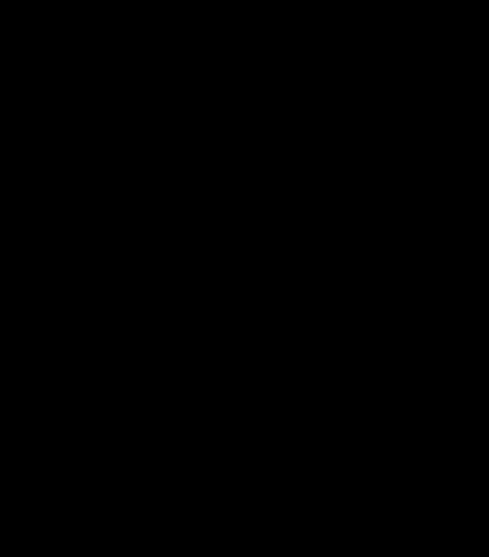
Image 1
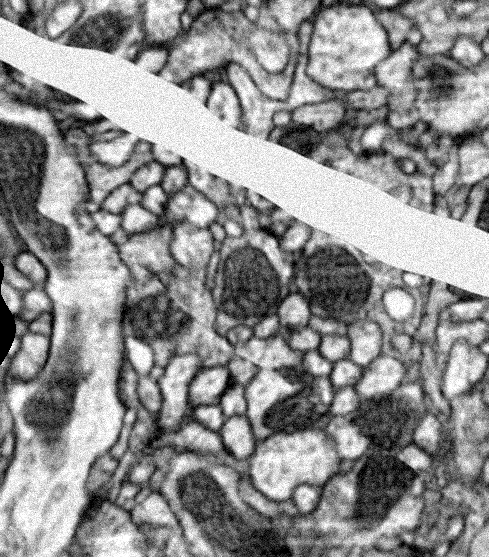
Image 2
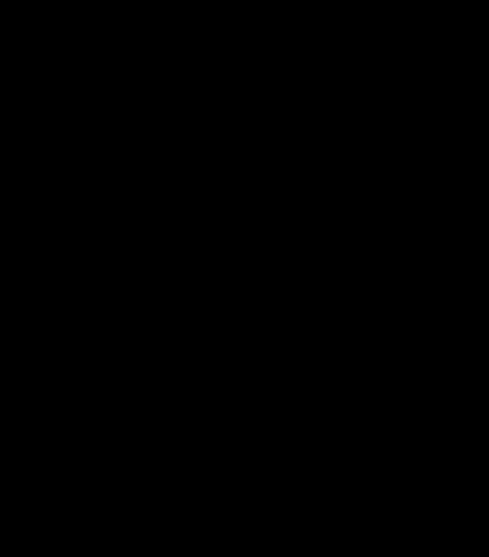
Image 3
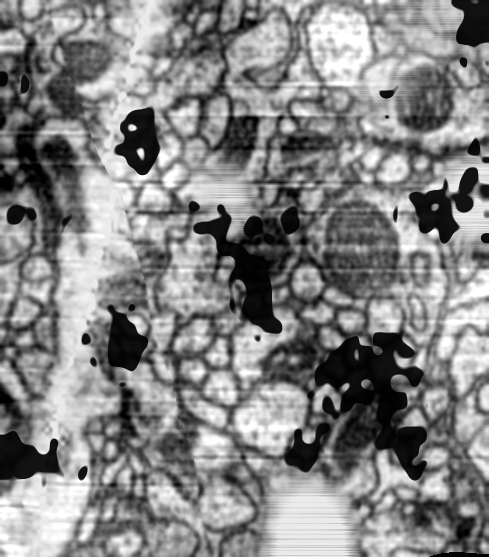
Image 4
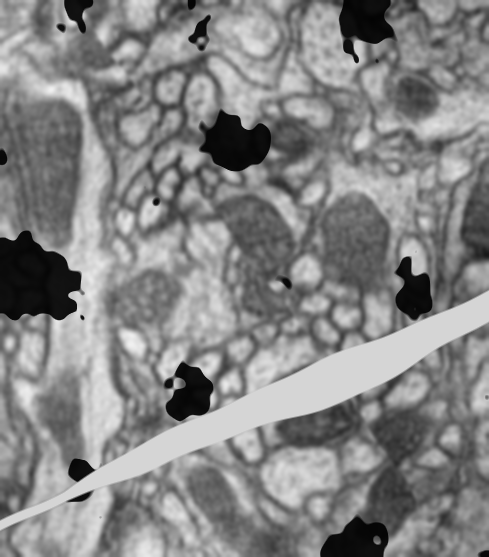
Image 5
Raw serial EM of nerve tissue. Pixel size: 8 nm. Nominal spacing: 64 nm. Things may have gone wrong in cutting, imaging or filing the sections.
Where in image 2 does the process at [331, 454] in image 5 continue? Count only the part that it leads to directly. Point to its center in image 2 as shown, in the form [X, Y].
[284, 461]

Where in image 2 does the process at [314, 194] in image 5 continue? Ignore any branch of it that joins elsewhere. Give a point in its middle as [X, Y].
[296, 237]

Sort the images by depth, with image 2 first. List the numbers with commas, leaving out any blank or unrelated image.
2, 5, 4

